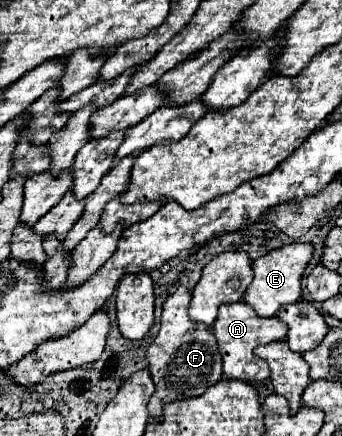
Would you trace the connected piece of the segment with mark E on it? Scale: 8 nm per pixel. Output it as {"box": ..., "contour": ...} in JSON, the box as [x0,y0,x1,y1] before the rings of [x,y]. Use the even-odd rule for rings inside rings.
{"box":[244,244,314,316],"contour":[[[288,244],[268,252],[266,256],[254,260],[254,280],[246,290],[244,300],[260,314],[260,316],[274,316],[282,306],[298,302],[302,296],[302,274],[308,262],[312,260],[314,248],[312,244]]]}

